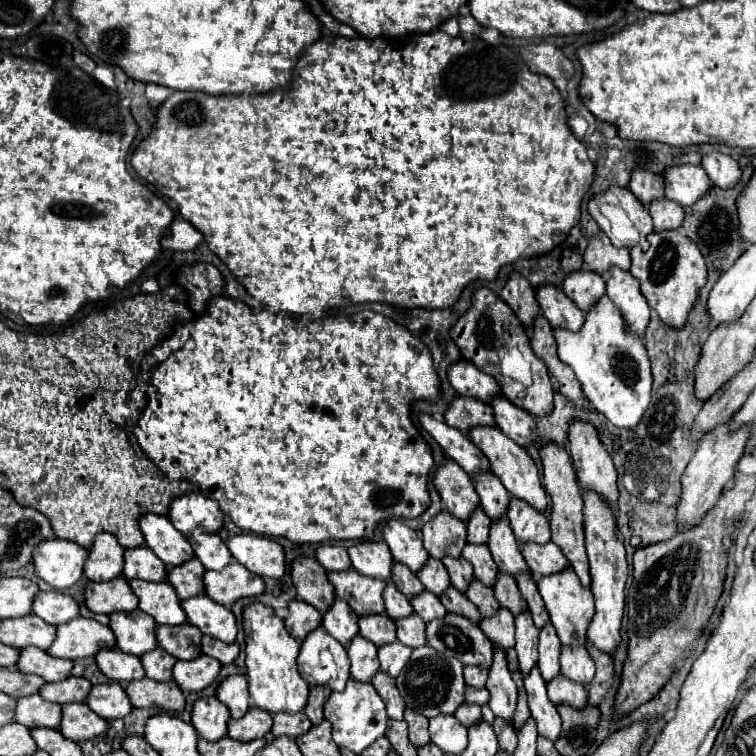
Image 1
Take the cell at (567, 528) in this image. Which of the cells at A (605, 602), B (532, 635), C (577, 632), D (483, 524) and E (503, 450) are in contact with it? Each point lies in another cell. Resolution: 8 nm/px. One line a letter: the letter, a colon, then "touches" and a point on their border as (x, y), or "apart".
A: touches (584, 539)
B: apart
C: touches (579, 579)
D: apart
E: touches (543, 486)

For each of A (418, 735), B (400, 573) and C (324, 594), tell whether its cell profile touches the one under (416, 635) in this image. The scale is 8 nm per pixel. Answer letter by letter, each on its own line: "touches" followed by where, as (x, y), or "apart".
A: apart
B: apart
C: apart

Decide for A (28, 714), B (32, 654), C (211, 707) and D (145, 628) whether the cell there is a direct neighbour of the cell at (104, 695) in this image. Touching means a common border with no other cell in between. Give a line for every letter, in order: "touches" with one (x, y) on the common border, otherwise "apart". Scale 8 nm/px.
A: apart
B: apart
C: apart
D: apart

